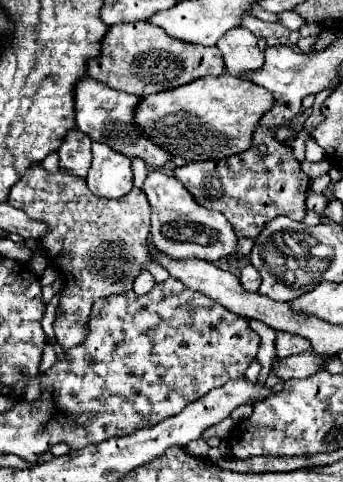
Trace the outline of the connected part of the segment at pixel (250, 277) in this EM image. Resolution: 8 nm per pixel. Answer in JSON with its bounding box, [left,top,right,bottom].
[240,266,260,292]

